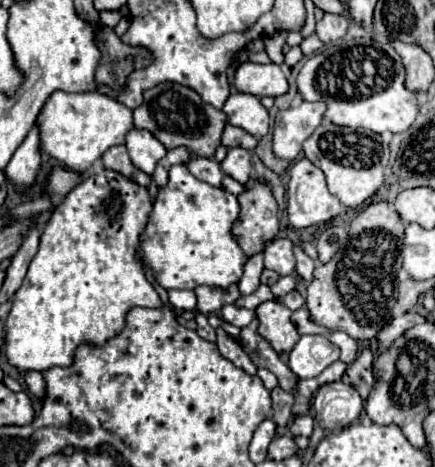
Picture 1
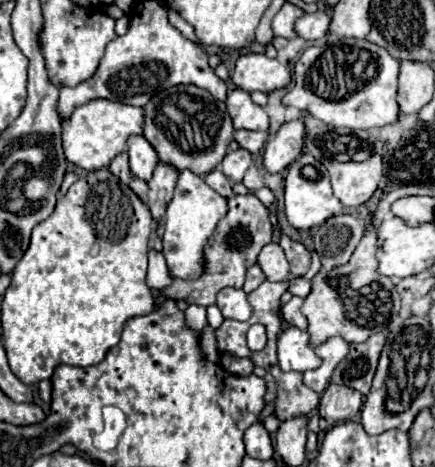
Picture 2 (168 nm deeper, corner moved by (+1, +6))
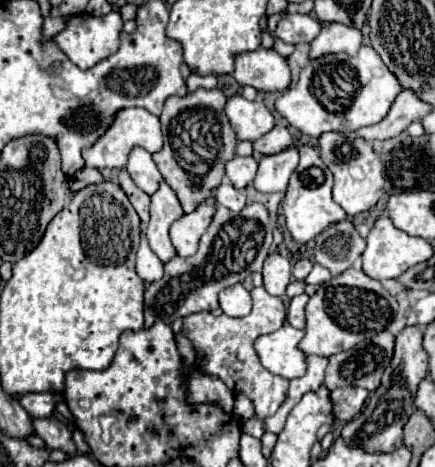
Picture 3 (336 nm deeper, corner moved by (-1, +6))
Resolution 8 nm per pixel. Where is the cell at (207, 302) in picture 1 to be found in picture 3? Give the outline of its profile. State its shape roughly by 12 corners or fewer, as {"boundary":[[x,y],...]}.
{"boundary":[[264,205],[216,213],[198,251],[144,293],[144,329],[218,309],[218,293],[262,271]]}

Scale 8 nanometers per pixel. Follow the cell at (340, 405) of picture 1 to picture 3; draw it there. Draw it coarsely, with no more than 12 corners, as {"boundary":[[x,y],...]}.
{"boundary":[[362,387],[332,391],[334,417],[352,421],[364,407],[368,391]]}

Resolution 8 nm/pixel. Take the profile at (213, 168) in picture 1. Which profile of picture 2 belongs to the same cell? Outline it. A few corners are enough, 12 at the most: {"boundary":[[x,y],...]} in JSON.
{"boundary":[[222,171],[202,175],[214,191],[232,197],[232,181]]}

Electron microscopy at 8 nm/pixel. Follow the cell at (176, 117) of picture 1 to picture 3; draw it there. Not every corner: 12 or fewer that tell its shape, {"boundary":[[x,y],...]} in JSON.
{"boundary":[[220,89],[168,97],[154,161],[192,213],[236,135]]}

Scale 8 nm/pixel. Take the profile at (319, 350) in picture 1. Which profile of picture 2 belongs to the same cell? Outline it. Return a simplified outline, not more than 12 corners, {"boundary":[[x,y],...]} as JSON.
{"boundary":[[286,327],[278,337],[284,371],[310,371],[322,365],[310,335]]}

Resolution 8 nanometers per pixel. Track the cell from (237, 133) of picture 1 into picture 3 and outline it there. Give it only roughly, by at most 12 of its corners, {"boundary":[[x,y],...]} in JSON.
{"boundary":[[284,125],[254,141],[254,151],[276,155],[294,147]]}

